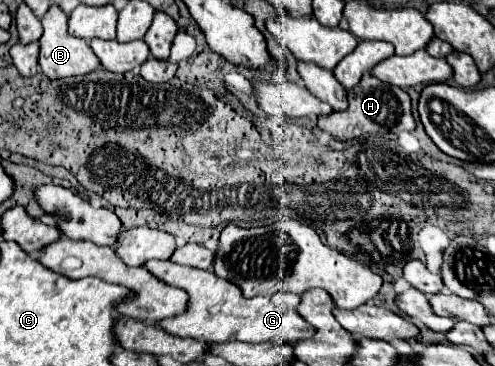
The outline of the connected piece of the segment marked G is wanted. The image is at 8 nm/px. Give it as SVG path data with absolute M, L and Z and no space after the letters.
M146 261L144 267L164 281L166 285L180 287L188 293L188 307L184 313L158 321L158 327L176 337L192 337L202 343L226 343L226 341L248 341L248 343L294 343L314 335L314 329L296 313L298 295L278 291L274 295L258 295L246 299L242 291L226 281L218 279L212 271L176 265L172 261Z

